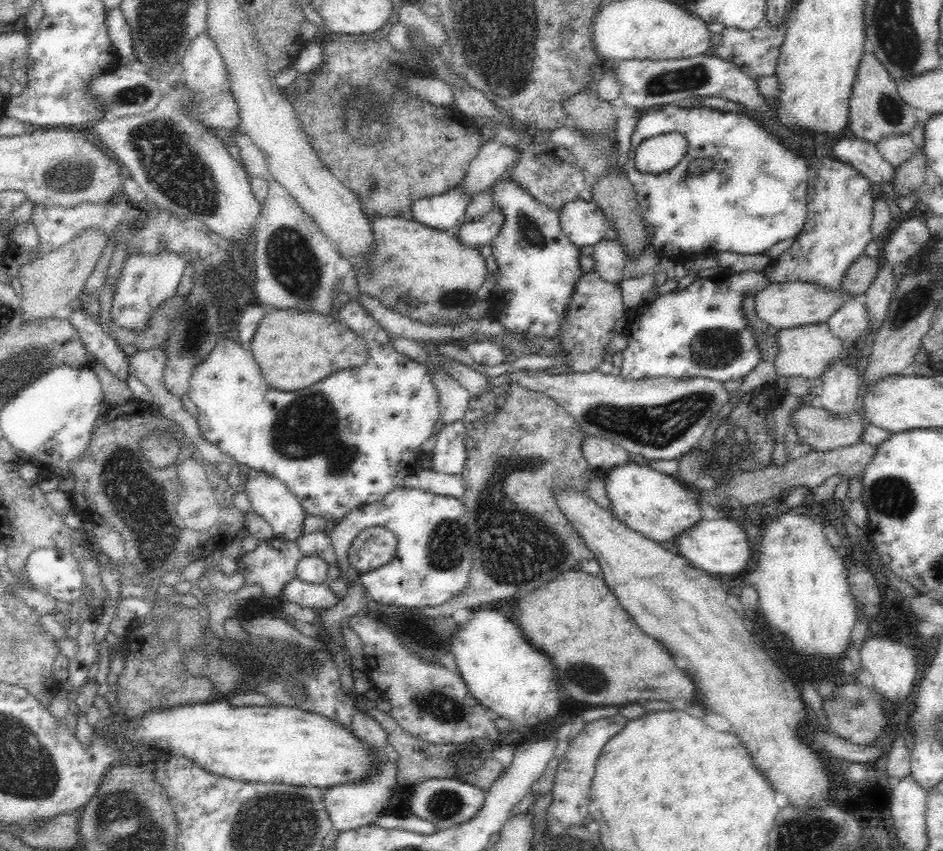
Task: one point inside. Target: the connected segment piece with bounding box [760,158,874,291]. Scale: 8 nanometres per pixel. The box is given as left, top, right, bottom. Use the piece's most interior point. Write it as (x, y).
(836, 232)

